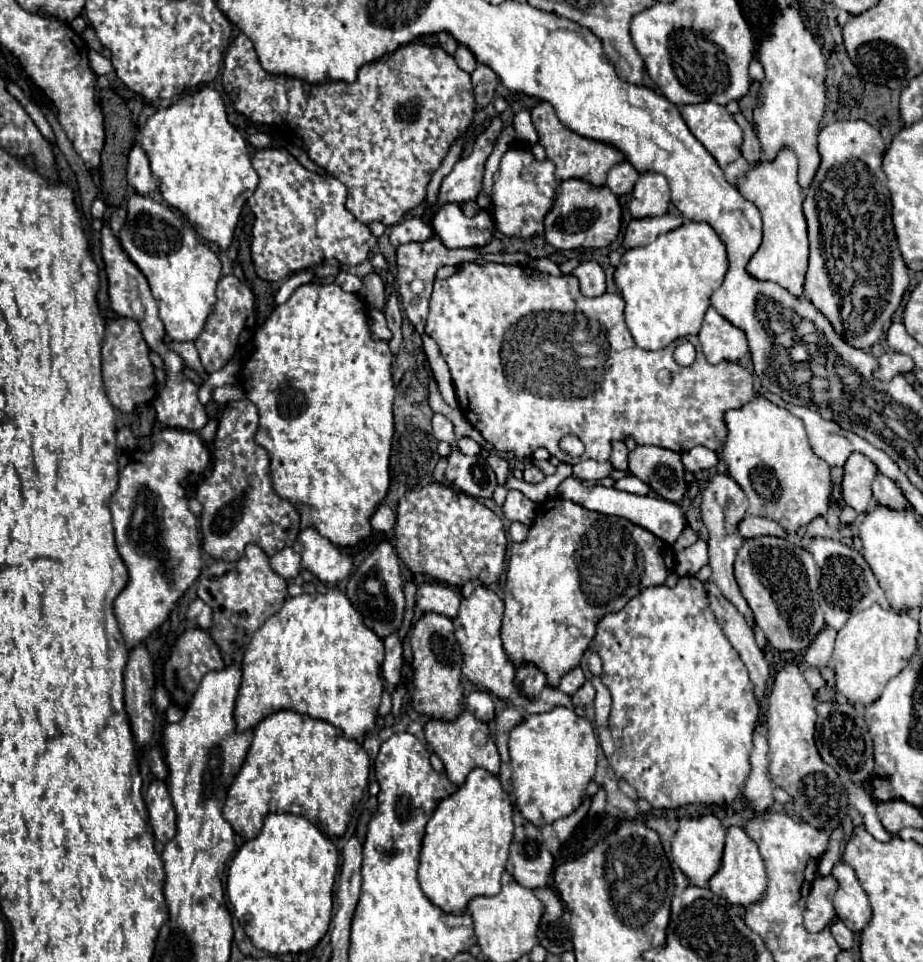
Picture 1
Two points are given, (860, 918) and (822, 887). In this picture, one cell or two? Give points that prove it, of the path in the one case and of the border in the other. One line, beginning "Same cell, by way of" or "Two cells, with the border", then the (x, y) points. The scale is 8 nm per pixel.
Two cells, with the border (831, 874), (834, 875), (834, 877), (836, 877), (836, 879), (838, 879), (839, 881), (838, 892), (834, 895), (833, 898), (835, 916)

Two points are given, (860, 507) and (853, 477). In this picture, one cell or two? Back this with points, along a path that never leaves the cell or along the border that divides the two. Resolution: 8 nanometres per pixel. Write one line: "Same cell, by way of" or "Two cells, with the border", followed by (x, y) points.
Same cell, by way of (863, 499)

